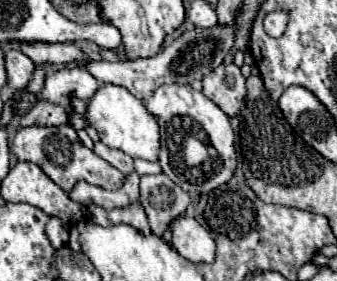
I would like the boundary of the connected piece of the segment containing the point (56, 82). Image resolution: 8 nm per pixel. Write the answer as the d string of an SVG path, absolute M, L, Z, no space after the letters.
M64 68L54 72L50 78L46 78L42 86L42 98L48 102L58 102L66 110L70 110L70 94L76 94L82 100L92 98L92 94L98 90L100 82L88 74L84 68Z

